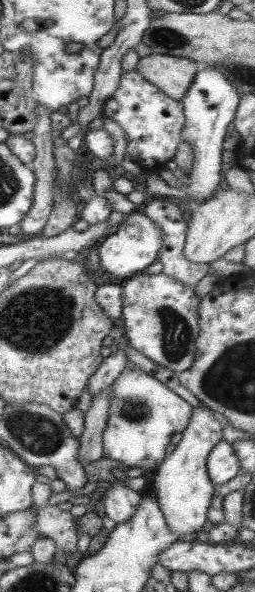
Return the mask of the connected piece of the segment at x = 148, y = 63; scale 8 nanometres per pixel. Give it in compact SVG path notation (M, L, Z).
M149 54L138 59L135 70L174 101L181 101L195 73L204 67L184 57Z

